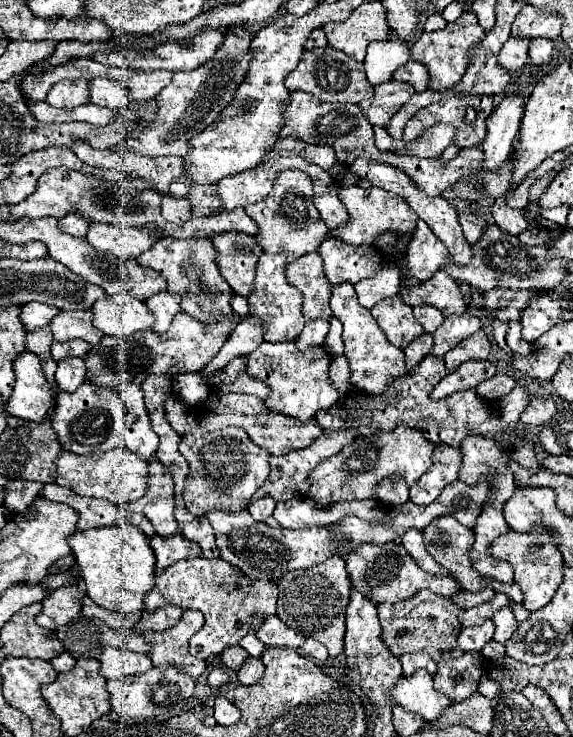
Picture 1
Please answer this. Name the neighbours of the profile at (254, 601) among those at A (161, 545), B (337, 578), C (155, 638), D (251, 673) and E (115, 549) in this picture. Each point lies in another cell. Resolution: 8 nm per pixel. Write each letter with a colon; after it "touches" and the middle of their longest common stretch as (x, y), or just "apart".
A: touches (177, 562)
B: touches (276, 598)
C: touches (195, 633)
D: apart
E: touches (145, 594)

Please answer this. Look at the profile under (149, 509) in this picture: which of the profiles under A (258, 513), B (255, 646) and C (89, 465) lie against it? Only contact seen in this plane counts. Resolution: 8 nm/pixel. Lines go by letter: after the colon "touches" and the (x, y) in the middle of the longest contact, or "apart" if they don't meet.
A: apart
B: apart
C: touches (146, 486)

